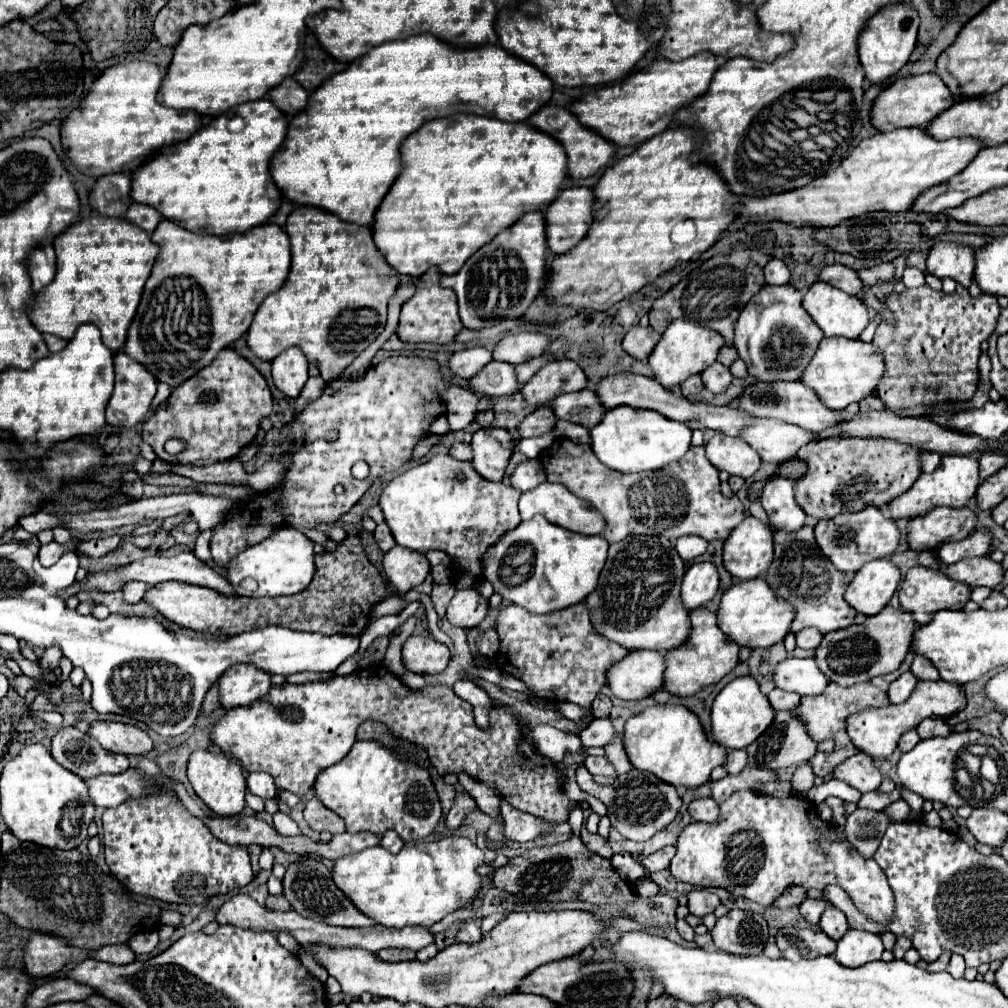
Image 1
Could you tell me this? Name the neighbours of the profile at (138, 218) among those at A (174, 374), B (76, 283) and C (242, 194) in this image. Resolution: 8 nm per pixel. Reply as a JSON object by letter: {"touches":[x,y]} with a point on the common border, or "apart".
{"A":{"touches":[156,227]},"B":{"touches":[136,225]},"C":{"touches":[151,207]}}

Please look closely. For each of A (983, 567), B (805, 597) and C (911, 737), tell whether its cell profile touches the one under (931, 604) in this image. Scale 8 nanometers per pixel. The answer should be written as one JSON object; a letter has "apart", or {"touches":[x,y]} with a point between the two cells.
{"A":{"touches":[955,579]},"B":"apart","C":"apart"}

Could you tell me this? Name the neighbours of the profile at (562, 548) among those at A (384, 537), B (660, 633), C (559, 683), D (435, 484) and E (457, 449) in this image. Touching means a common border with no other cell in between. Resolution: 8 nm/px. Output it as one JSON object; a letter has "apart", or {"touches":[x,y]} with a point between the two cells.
{"A":"apart","B":{"touches":[600,572]},"C":{"touches":[542,613]},"D":{"touches":[493,545]},"E":"apart"}

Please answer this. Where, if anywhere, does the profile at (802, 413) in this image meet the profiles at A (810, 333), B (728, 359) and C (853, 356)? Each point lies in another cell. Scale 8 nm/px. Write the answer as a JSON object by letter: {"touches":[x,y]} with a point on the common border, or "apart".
{"A":{"touches":[778,381]},"B":"apart","C":{"touches":[820,397]}}

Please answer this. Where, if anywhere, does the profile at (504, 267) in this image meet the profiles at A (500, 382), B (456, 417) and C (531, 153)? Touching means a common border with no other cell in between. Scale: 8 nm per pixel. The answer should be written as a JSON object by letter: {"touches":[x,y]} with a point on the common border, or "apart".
{"A":"apart","B":"apart","C":{"touches":[490,241]}}

